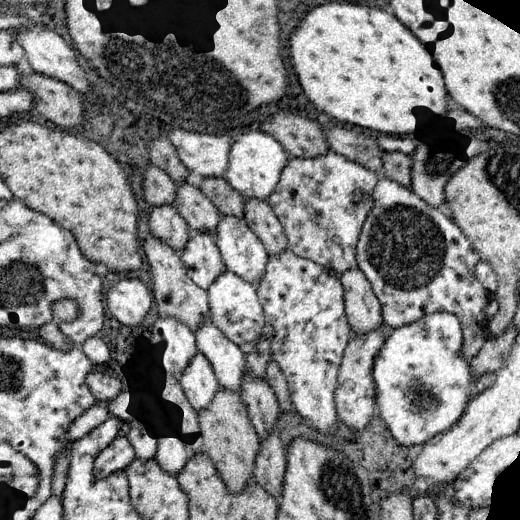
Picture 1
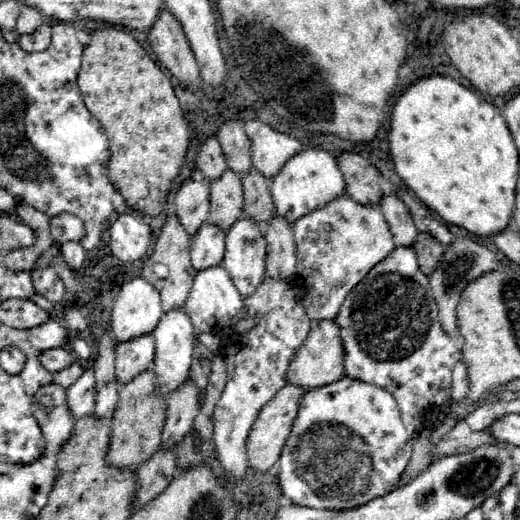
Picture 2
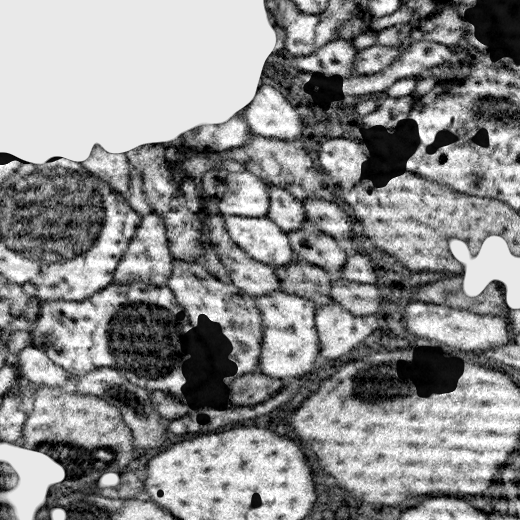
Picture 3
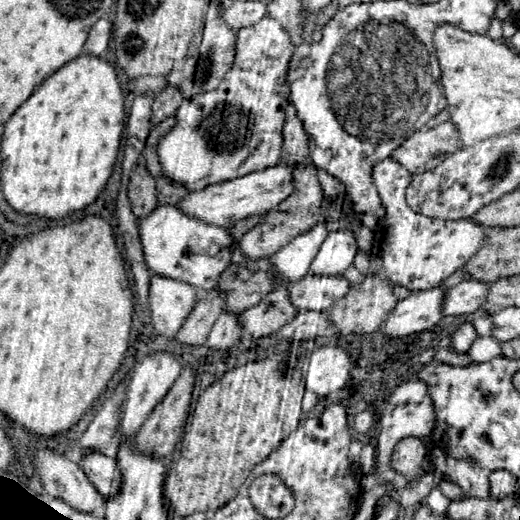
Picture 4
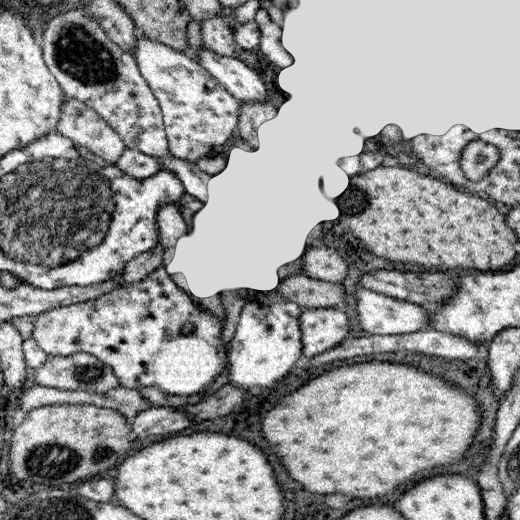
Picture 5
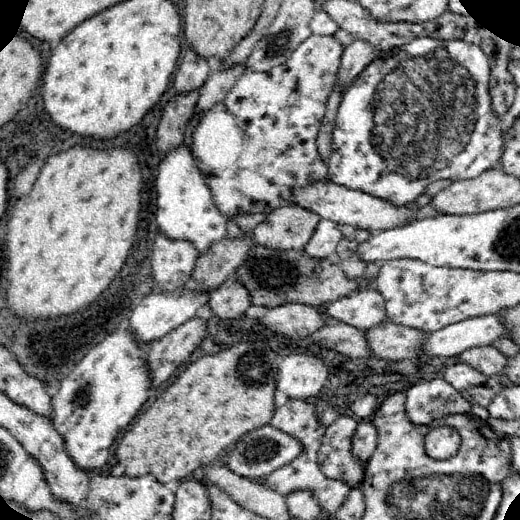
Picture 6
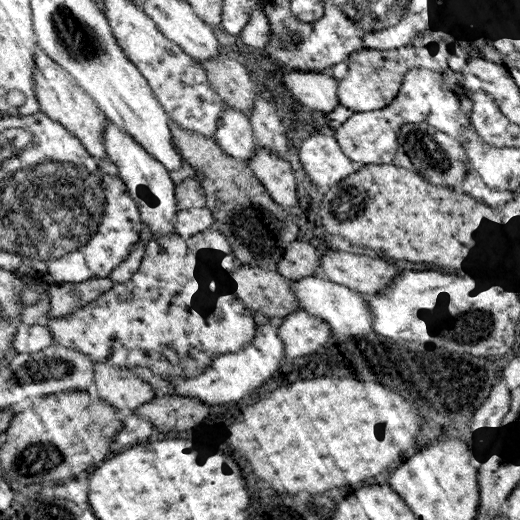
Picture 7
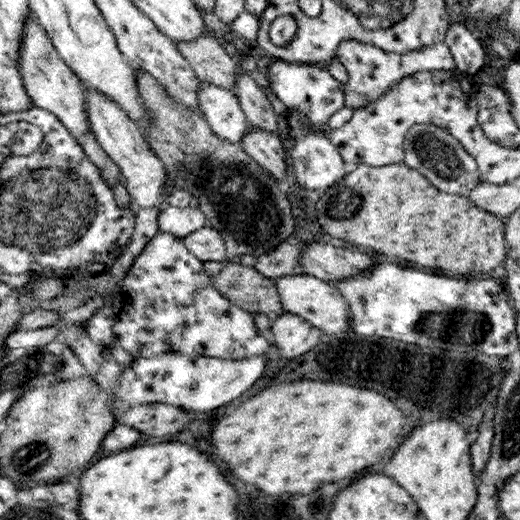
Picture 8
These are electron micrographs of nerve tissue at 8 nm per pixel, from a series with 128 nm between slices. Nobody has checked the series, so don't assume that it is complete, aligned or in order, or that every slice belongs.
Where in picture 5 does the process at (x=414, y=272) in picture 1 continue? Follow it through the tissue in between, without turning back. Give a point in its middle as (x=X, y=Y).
(x=151, y=334)

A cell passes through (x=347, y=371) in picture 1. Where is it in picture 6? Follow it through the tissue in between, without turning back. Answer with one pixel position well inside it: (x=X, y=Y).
(x=493, y=189)

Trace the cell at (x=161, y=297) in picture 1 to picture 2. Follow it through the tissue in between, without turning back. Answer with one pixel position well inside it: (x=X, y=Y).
(x=173, y=248)

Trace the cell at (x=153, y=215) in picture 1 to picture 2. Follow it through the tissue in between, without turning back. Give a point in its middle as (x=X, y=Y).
(x=192, y=208)

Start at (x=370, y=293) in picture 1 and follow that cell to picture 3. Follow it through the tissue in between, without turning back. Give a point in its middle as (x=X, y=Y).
(x=148, y=260)

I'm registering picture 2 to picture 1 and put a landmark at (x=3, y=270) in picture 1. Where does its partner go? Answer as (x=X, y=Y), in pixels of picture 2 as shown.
(x=30, y=145)

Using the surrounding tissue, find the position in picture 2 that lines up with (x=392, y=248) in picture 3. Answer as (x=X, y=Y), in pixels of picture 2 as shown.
(x=180, y=154)

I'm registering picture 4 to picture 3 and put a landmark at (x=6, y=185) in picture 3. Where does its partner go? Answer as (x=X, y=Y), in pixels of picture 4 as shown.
(x=420, y=49)

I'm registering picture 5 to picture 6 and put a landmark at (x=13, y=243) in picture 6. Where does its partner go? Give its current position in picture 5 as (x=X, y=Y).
(x=388, y=472)

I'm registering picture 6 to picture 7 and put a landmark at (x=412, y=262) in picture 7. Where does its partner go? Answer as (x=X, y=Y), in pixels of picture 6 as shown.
(x=171, y=383)

